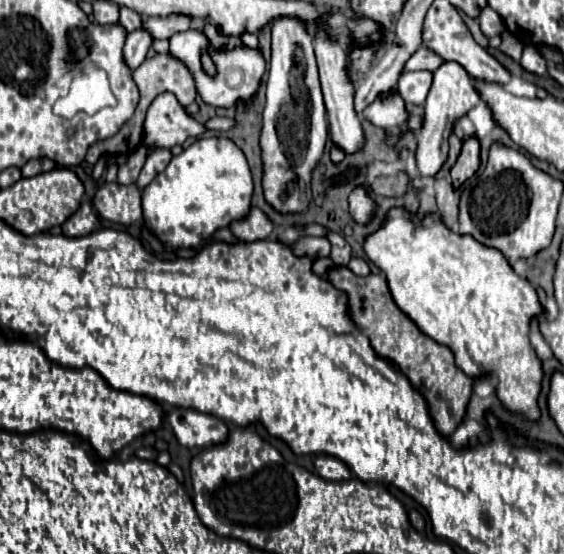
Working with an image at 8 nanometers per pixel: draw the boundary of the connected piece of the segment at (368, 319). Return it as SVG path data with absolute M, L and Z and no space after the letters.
M335 267L329 271L329 281L349 295L349 309L353 321L361 327L363 333L369 335L373 349L393 363L409 377L409 381L425 395L435 427L443 437L449 437L457 425L461 423L469 397L473 393L477 377L467 377L457 365L453 351L445 345L435 343L427 337L393 301L389 287L385 287L383 275L367 275L357 277L349 267Z

